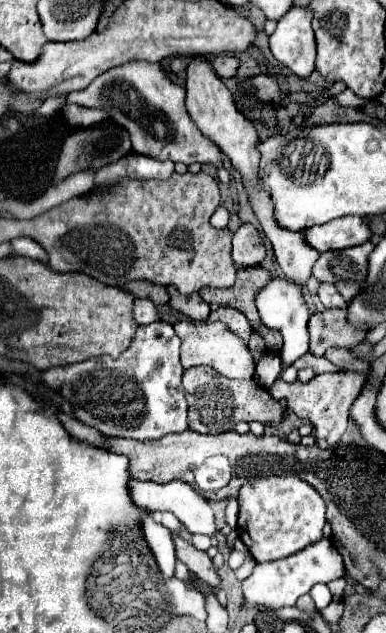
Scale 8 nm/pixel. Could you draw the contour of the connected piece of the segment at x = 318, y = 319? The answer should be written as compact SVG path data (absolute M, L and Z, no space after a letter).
M326 309L314 313L308 321L310 329L310 353L322 357L330 347L354 347L362 343L366 331L354 329L346 321L346 309Z

